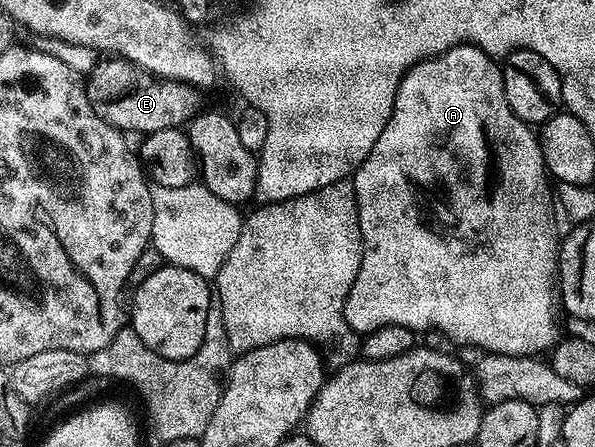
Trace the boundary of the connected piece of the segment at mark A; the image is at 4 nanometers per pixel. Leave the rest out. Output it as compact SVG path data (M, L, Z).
M460 44L457 48L452 48L449 52L444 52L440 56L433 56L431 60L423 60L421 64L414 65L409 72L404 73L402 82L396 91L394 106L382 134L378 134L378 142L374 142L374 150L366 154L364 161L356 168L354 175L350 180L354 194L356 195L356 209L358 210L358 226L360 227L360 237L364 243L362 250L362 266L358 270L358 278L354 278L354 286L350 286L350 294L346 298L344 307L344 317L348 323L349 329L353 333L367 334L376 332L386 326L402 326L413 330L431 330L441 332L449 341L457 340L460 344L469 344L472 348L484 348L485 353L495 354L498 356L530 356L535 357L537 354L544 354L557 343L556 336L556 308L558 312L558 231L556 228L555 214L557 209L552 206L552 192L548 189L550 177L544 167L542 150L537 133L533 131L524 121L519 120L510 110L506 102L506 90L504 89L504 73L501 65L493 57L488 56L481 48L475 48L473 44Z

